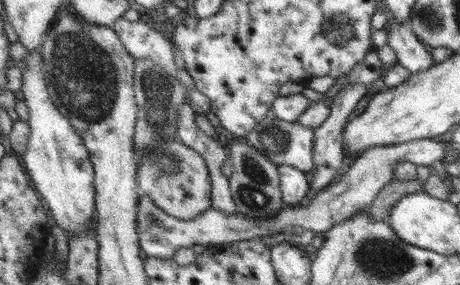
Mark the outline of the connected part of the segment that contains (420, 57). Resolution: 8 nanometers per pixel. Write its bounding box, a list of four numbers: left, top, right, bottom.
[386,19,434,73]

